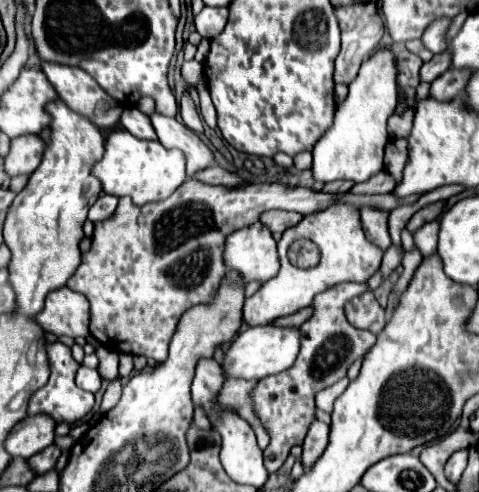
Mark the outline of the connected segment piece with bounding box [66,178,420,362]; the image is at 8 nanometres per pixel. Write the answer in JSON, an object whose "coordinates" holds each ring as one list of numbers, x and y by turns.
{"coordinates":[[194,178,186,180,170,198,160,202,150,202,138,208,132,204,130,198,120,198,116,212,102,222,96,222,94,236,92,236,92,248,82,254,82,264,74,272,74,276,68,280,68,288,74,292,80,292,88,298,92,320,90,320,90,334,108,350,112,352,126,352,126,354,138,354,152,358,156,362,164,362,168,358,168,344,172,340,172,334,176,330,176,324,180,316,196,306,208,302,218,286,220,278,224,276,224,242,226,236,234,230,240,230,248,224,254,224,262,212,266,210,292,210,300,214,314,214,324,208,330,208,334,204,350,204,354,208,364,208,366,198,372,198,372,206,384,212,392,212,394,208,402,204,414,204,420,194,412,194,406,198,398,198,394,192,388,194,326,194,316,192,304,186,288,186,288,184,248,184,240,188,224,188,224,186,210,186,202,184]]}

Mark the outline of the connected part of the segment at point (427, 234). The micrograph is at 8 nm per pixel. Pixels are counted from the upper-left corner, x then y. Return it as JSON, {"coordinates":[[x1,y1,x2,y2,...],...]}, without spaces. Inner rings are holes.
{"coordinates":[[432,220,432,222,426,222,424,226,420,226,420,228,414,232,414,242,416,242,416,246,422,250,424,256,430,256,430,254,436,252,438,230,440,230,440,222,438,222,438,220]]}

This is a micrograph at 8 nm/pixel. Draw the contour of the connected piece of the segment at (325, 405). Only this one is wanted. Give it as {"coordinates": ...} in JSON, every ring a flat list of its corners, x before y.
{"coordinates":[[344,378,344,380,340,380,336,386,332,386,332,388,326,388,324,392,318,392,318,396,316,396,316,406,320,408,320,410,324,410,324,412,332,412,332,404,334,404,334,400,346,390,346,386,348,386,348,378]]}

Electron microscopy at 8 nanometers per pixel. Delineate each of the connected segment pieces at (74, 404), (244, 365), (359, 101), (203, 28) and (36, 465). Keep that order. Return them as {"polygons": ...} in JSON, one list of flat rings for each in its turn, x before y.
{"polygons":[[[56,342,56,344,48,344,46,346,46,352,48,352,48,358,50,358,50,380,44,388,36,390,34,396,30,398,30,408,28,408,28,416,36,416,36,414,48,414,52,416,56,422,76,422,80,418,84,418,92,406,94,406,94,394,92,392,84,392,82,388,78,388,74,384,74,378,76,378,76,370,80,368,80,364,72,358,70,354,70,348,64,346,62,342]],[[264,324,264,326,250,326,248,330,240,332,238,338,232,342,230,350,224,356,224,372,226,376,246,378,246,380,260,380,272,374,278,374,286,368,290,368,298,356,300,350,300,330,298,328,284,328,276,324]],[[388,48,376,50,362,66,356,80,348,86,348,96,340,104,332,128,314,146,312,172,318,182,352,180,366,182,372,174,384,170,382,156,388,142,388,118,398,104,396,54]],[[204,6,204,10,194,18,198,34,208,40,218,36,218,32,226,26,226,22,228,22,228,8]],[[50,444,48,448,44,448,42,452,38,452,36,456,32,456,28,462,32,464,32,468,38,472,38,474,44,474,48,470,52,470,56,466,56,460,60,456,60,448,56,444]]]}

